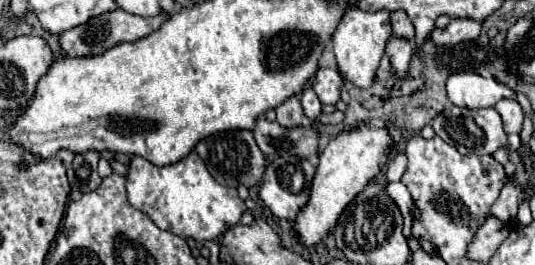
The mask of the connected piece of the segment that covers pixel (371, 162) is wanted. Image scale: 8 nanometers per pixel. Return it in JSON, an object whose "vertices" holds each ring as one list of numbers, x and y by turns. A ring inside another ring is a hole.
{"vertices":[[363,123,331,137,329,145,319,155,319,165,311,187,311,199,293,221,303,245,315,245,327,237,331,227,335,227,341,211,365,189,369,181,373,181,381,173,381,167,389,159,391,147,393,135,389,127,367,127]]}

